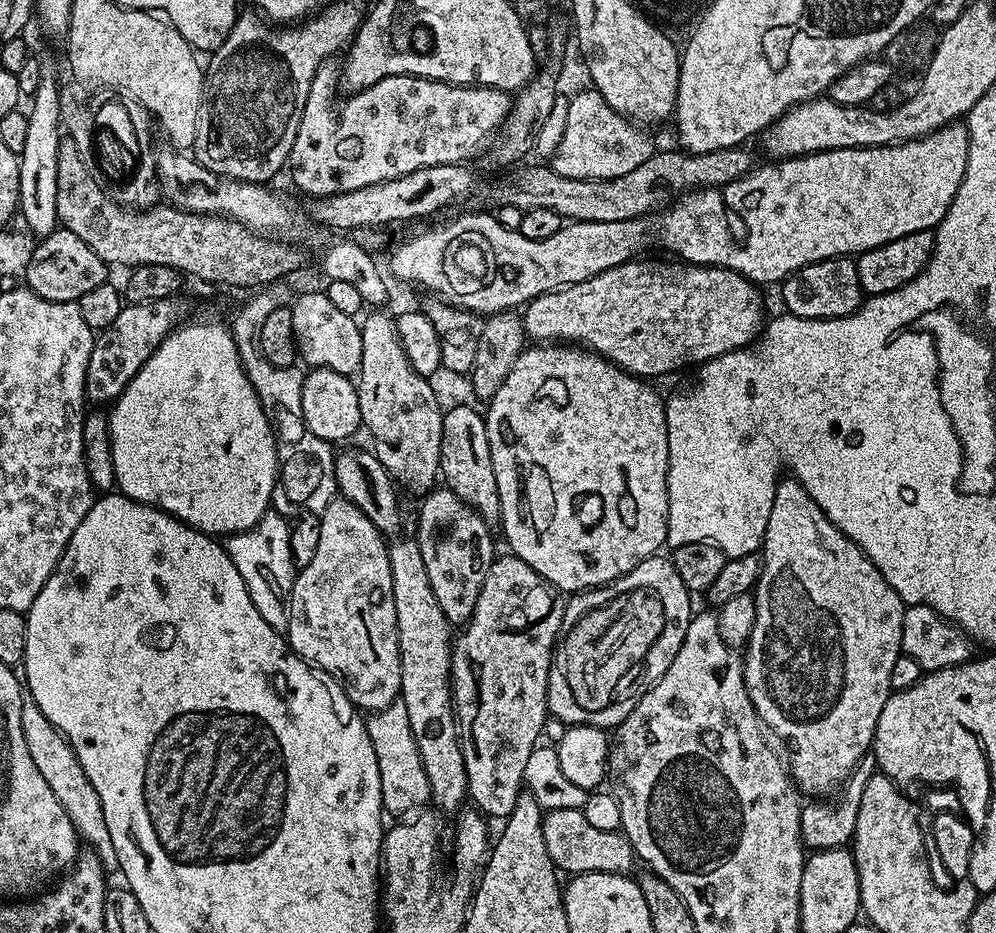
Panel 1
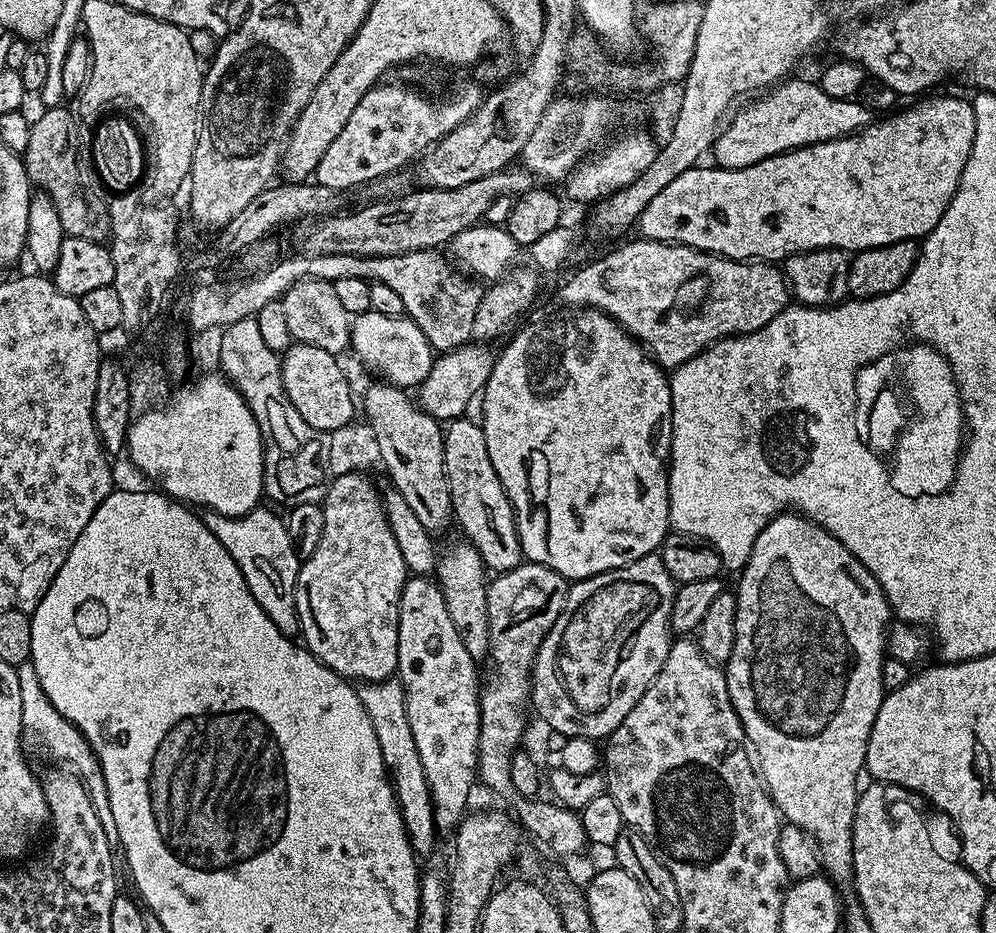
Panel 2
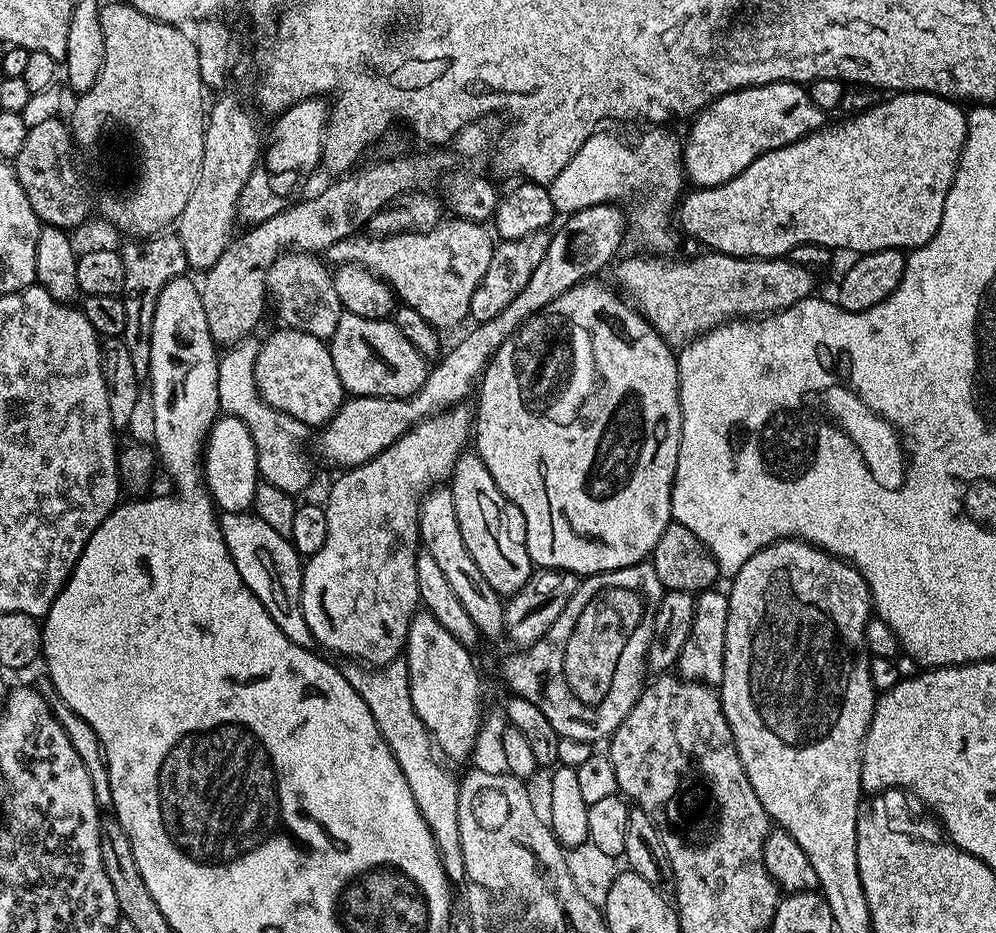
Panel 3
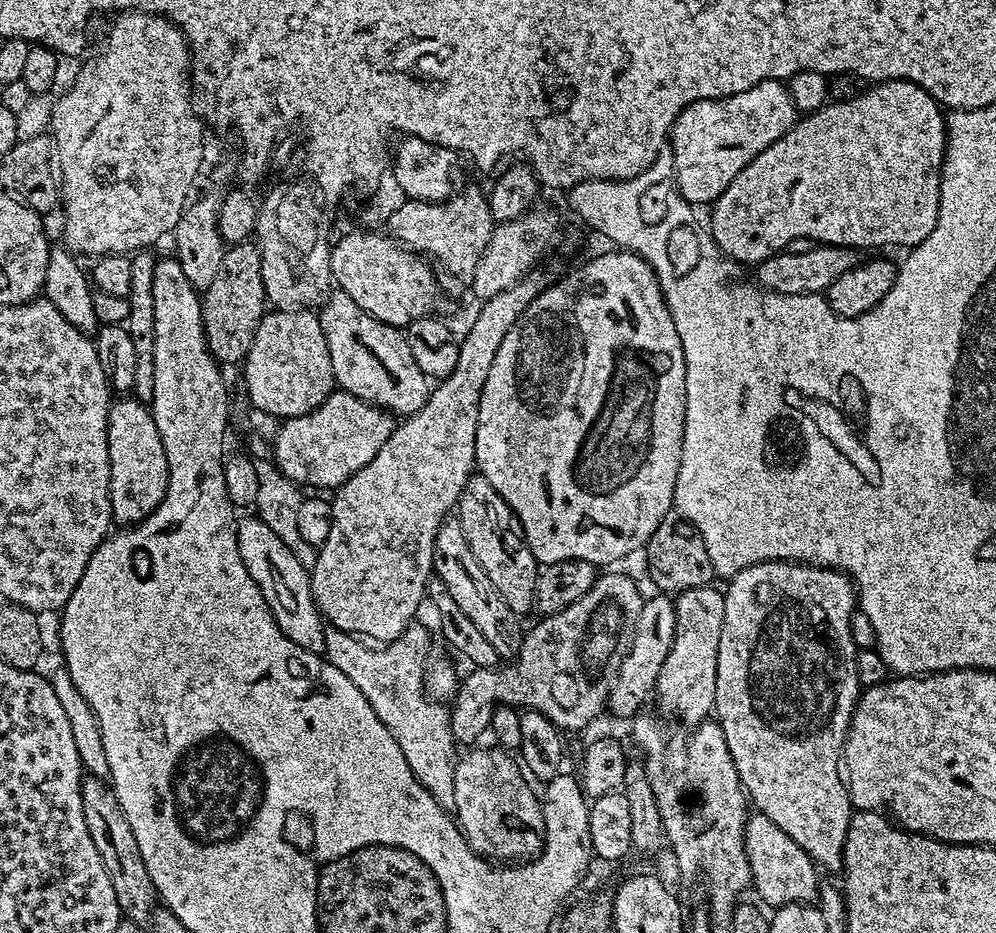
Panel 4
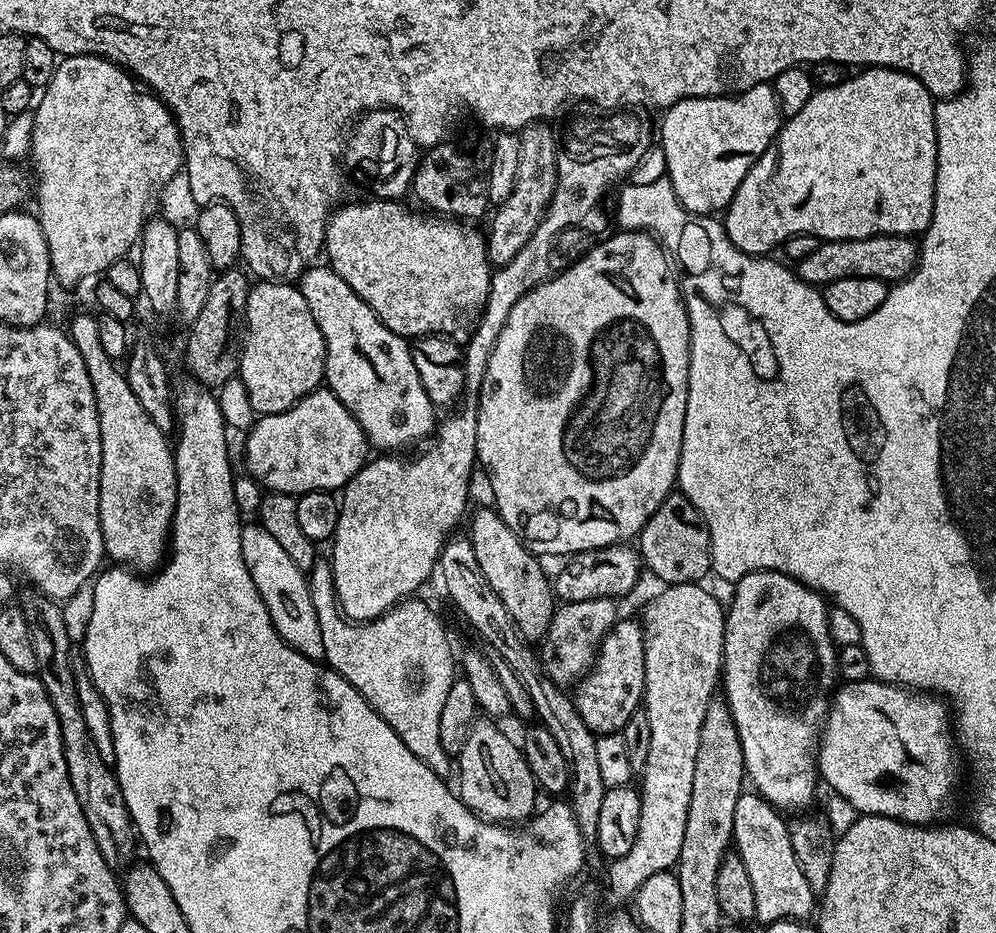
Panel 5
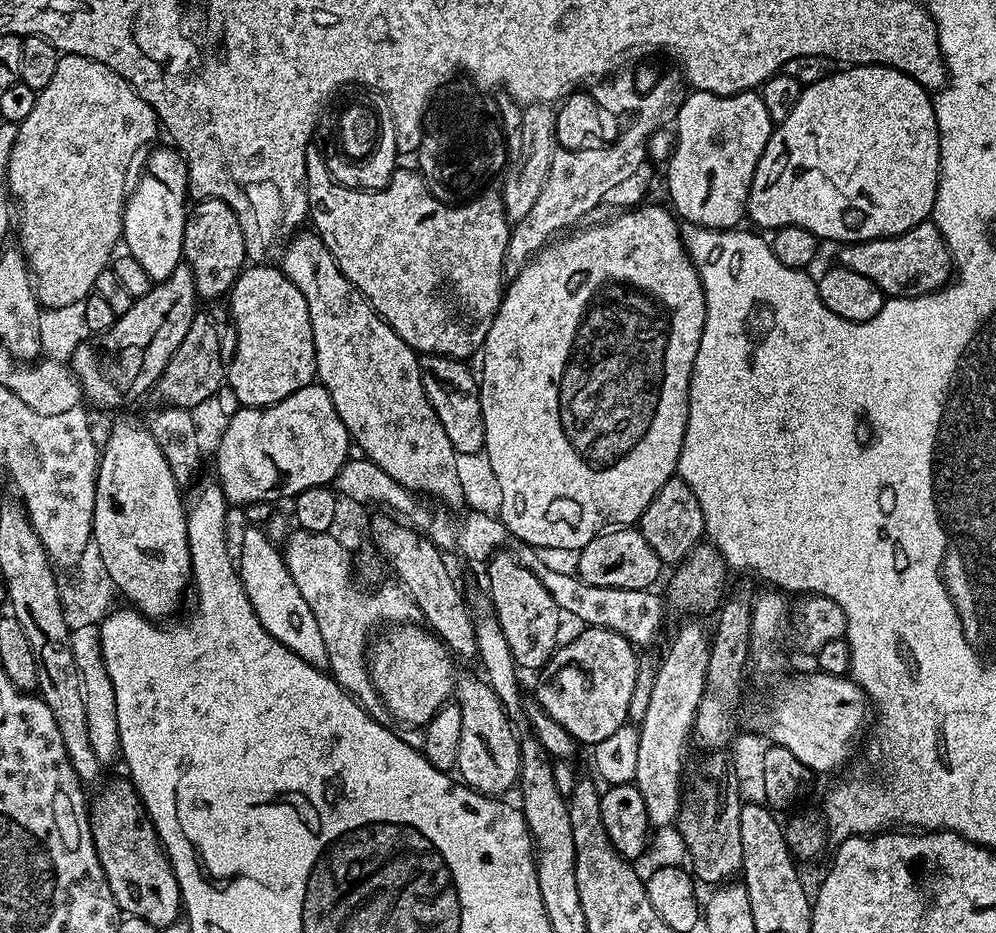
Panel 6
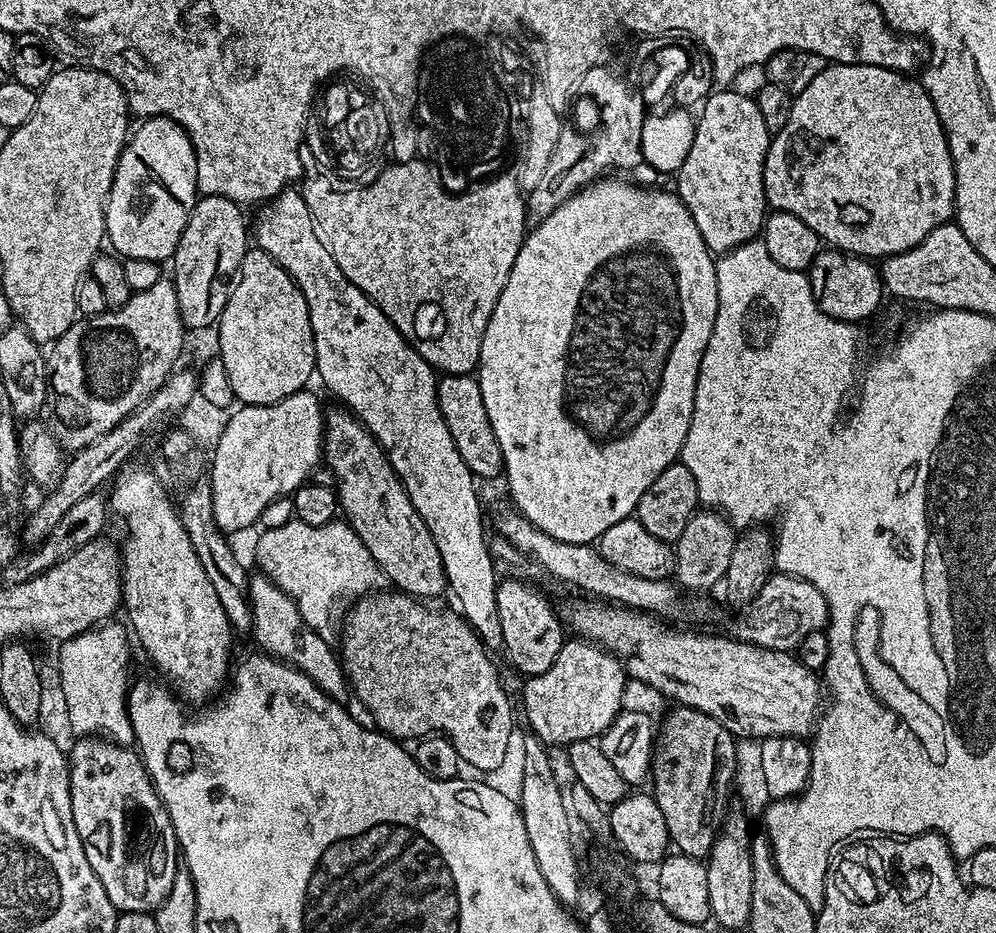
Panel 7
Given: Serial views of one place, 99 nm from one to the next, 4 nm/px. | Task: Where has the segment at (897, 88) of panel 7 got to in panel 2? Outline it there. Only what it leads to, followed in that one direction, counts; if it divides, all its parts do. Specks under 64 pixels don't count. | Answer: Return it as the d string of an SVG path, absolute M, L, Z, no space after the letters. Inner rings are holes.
M936 96L933 100L923 100L916 102L921 104L916 104L905 112L896 110L877 119L855 136L843 136L830 142L807 144L805 148L796 148L792 152L771 156L754 166L745 168L697 166L686 170L678 174L678 178L674 178L674 182L670 182L670 186L666 186L662 194L654 194L654 198L650 198L650 206L642 210L638 221L639 235L646 240L662 240L665 244L684 244L687 248L697 248L700 252L711 252L713 256L727 256L730 260L749 262L783 262L787 256L793 256L795 252L809 252L815 248L842 248L849 254L855 254L864 252L867 248L877 248L903 240L919 241L929 236L934 226L938 226L942 214L950 206L960 185L962 170L966 170L966 162L972 153L976 129L971 99L963 100L960 96Z

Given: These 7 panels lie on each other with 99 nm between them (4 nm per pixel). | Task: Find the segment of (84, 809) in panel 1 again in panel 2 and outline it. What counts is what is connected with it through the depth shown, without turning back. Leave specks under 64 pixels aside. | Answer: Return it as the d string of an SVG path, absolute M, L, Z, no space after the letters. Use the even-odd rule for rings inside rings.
M31 662L21 664L16 668L18 674L18 687L22 693L22 718L24 719L24 732L32 735L50 755L57 765L71 770L81 782L84 783L90 796L90 802L94 802L94 810L98 813L98 822L102 822L102 831L106 833L106 842L110 842L113 850L120 848L118 838L118 825L114 822L114 814L110 811L110 798L106 794L106 782L102 778L102 766L90 746L90 742L79 730L73 726L46 698L42 686L38 682L38 674Z

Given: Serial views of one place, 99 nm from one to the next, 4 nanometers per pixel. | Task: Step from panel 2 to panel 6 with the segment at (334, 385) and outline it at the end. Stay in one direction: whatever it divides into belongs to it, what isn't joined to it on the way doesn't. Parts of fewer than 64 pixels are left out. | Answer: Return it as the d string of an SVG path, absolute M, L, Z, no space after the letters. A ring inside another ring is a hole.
M258 263L245 267L230 293L230 324L232 320L236 327L236 353L226 364L226 384L233 388L238 402L246 408L267 408L270 404L282 402L282 398L316 380L316 347L306 298L302 298L302 290L298 290L279 267L272 267Z

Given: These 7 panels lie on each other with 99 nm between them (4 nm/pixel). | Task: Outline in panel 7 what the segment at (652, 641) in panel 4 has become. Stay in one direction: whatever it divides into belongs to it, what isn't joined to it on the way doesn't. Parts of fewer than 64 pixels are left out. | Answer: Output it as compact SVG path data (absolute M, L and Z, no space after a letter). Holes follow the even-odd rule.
M583 638L565 639L558 658L554 658L554 666L546 670L546 674L527 677L524 683L524 716L528 719L527 731L536 736L546 746L561 744L567 746L583 740L595 741L604 735L612 725L614 718L625 707L624 680L626 669L611 652L605 652L601 645Z

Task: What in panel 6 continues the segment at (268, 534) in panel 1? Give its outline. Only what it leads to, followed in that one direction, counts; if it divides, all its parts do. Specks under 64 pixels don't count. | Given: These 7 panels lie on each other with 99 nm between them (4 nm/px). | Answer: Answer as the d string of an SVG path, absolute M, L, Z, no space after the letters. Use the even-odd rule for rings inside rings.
M258 526L245 527L240 540L240 556L238 552L238 571L240 581L246 590L246 598L250 598L250 606L254 606L254 614L258 614L258 622L282 646L294 650L302 662L310 662L310 666L327 669L328 655L326 642L318 630L318 621L310 606L306 606L306 598L294 586L294 578L290 578L290 570L284 561L284 553Z

